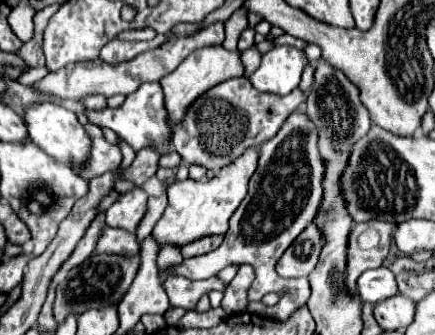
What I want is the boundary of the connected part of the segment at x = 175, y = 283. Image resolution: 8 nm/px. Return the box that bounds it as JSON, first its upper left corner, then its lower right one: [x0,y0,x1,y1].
[165,277,227,309]

